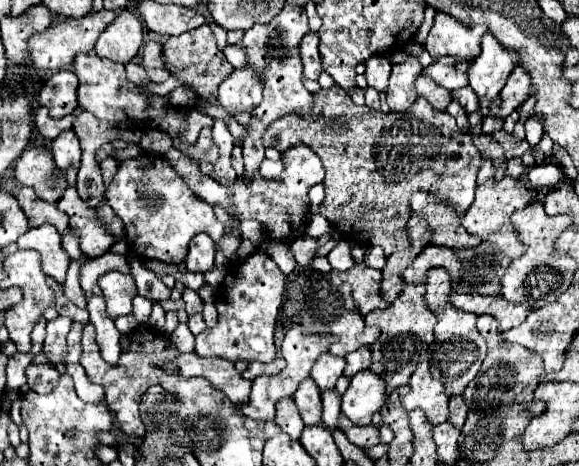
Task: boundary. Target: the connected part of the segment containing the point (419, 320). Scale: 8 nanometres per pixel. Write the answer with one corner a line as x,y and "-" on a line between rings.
406,284
402,294
382,310
372,310
372,314
366,314
366,322
374,324
382,330
380,338
372,344
372,372
380,374
386,380
386,390
392,392
398,386
408,384
412,372
416,370
416,362
420,356
422,342
431,344
434,342
434,327
436,316
426,304
426,288
424,284

